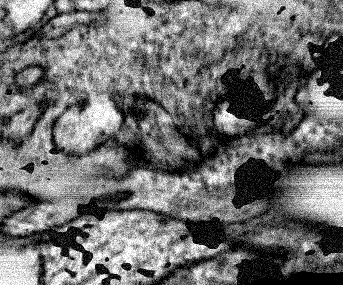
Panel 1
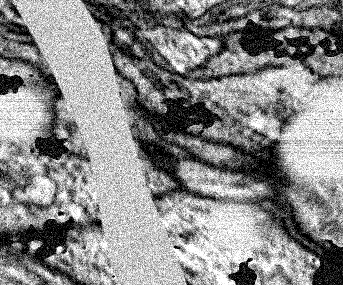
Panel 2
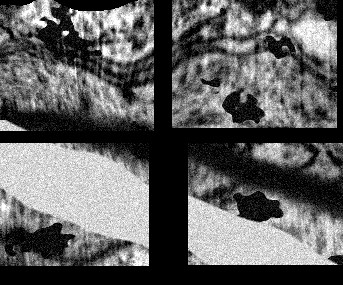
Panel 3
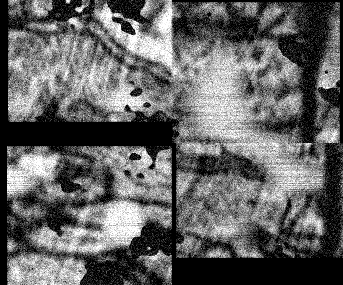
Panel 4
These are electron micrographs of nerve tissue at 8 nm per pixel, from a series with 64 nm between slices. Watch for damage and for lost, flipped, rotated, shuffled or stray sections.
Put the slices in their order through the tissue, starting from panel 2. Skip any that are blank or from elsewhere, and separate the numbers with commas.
2, 4, 3, 1

